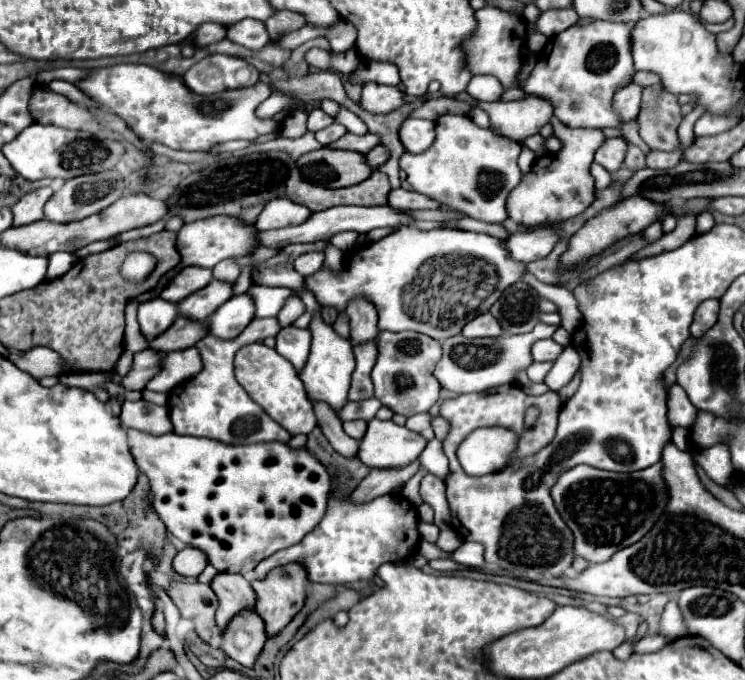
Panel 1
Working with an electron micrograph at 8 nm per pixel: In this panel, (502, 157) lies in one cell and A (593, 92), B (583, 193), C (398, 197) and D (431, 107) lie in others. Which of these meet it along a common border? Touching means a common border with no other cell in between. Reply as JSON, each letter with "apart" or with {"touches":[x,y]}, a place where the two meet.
{"A":"apart","B":{"touches":[508,195]},"C":{"touches":[427,195]},"D":{"touches":[451,113]}}

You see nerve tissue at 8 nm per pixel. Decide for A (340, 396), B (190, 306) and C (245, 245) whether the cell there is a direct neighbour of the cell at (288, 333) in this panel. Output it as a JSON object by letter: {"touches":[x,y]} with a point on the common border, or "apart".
{"A":{"touches":[309,350]},"B":"apart","C":"apart"}

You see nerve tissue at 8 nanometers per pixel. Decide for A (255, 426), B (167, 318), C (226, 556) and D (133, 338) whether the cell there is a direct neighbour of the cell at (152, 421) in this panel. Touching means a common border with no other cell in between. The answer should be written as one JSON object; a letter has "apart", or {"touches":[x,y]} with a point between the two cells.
{"A":{"touches":[169,418]},"B":"apart","C":{"touches":[149,433]},"D":"apart"}

